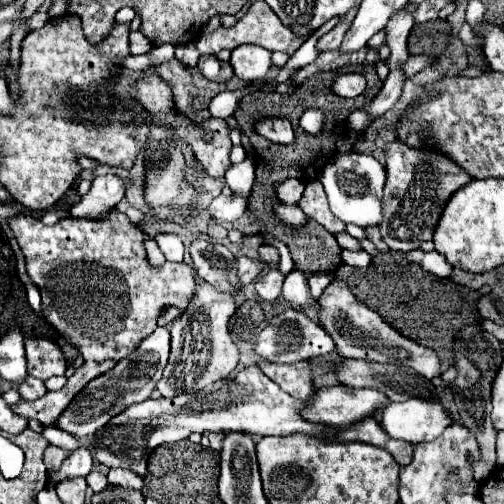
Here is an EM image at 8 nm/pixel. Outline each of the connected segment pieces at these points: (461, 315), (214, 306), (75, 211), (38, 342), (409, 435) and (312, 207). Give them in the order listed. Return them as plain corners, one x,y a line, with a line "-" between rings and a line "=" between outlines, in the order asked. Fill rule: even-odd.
383,252
373,258
369,268
355,268
343,264
335,274
335,280
343,280
355,298
367,308
379,312
387,324
391,324
403,336
439,352
443,368
453,366
453,338
457,330
469,324
481,324
481,314
477,310
477,300
481,294
467,286
459,286
451,280
439,280
437,276
425,272
417,264
407,264
403,252
=
199,282
195,288
189,306
183,310
179,318
171,324
171,356
163,370
161,380
157,382
157,390
165,398
173,398
179,394
191,394
193,384
215,384
231,374
231,370
239,362
239,350
233,344
227,324
235,312
235,296
239,288
219,290
209,282
=
107,174
97,176
89,188
89,192
71,208
71,216
81,218
99,218
105,212
113,210
125,196
125,184
119,176
=
29,336
25,338
25,352
27,352
27,368
39,380
49,380
51,376
65,376
67,360
59,348
49,338
=
407,400
389,404
381,412
381,428
397,440
421,444
437,438
453,422
451,414
439,404
425,404
425,400
=
319,180
315,182
309,182
305,186
305,192
303,192
303,198
305,198
305,214
317,222
321,222
327,230
345,230
345,224
333,216
333,212
329,210
329,204
327,204
327,196
323,192
323,186

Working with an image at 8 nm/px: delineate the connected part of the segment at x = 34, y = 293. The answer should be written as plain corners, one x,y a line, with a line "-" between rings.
33,284
27,286
27,300
29,300
29,306
35,310
35,314
39,314
39,318
45,320
43,310
41,310
41,296
39,296
39,290
37,290

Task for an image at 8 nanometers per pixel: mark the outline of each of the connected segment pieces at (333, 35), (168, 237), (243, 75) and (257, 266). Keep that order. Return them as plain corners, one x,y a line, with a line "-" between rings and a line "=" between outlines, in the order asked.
341,22
341,24
337,24
331,32
327,32
325,36
321,36
321,38
317,40
317,52
337,50
339,44
341,44
341,40
343,40
343,34
347,32
347,28
349,28
349,22
=
161,234
157,242
169,262
183,262
183,242
175,234
=
245,44
231,52
229,62
235,70
235,76
239,76
243,82
261,82
273,68
271,56
273,52
267,48
=
241,256
239,258
239,288
247,286
251,280
257,278
257,274
263,270
263,262
261,260
251,260
251,258
245,258

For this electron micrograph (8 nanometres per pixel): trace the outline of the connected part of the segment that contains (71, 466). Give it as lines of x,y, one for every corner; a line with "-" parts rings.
81,444
79,448
71,450
69,456
65,458
63,466
59,472
51,472
49,474
49,480
55,484
55,482
61,482
65,478
75,478
75,476
87,476
87,472
91,472
93,468
93,454
91,454
91,448

